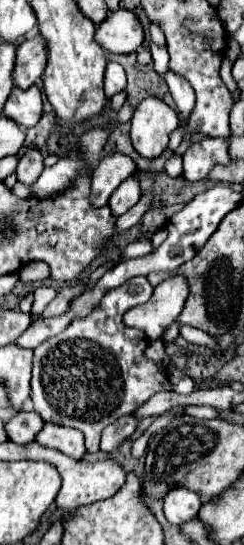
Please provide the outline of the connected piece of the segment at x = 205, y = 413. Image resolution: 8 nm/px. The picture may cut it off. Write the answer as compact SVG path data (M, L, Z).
M185 406L183 407L185 413L192 417L199 419L215 419L218 418L218 411L209 406Z

